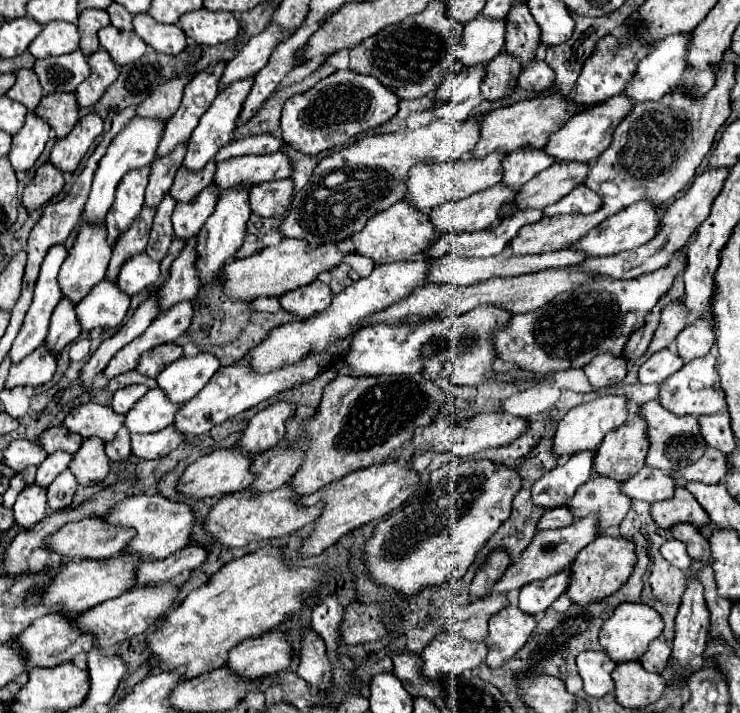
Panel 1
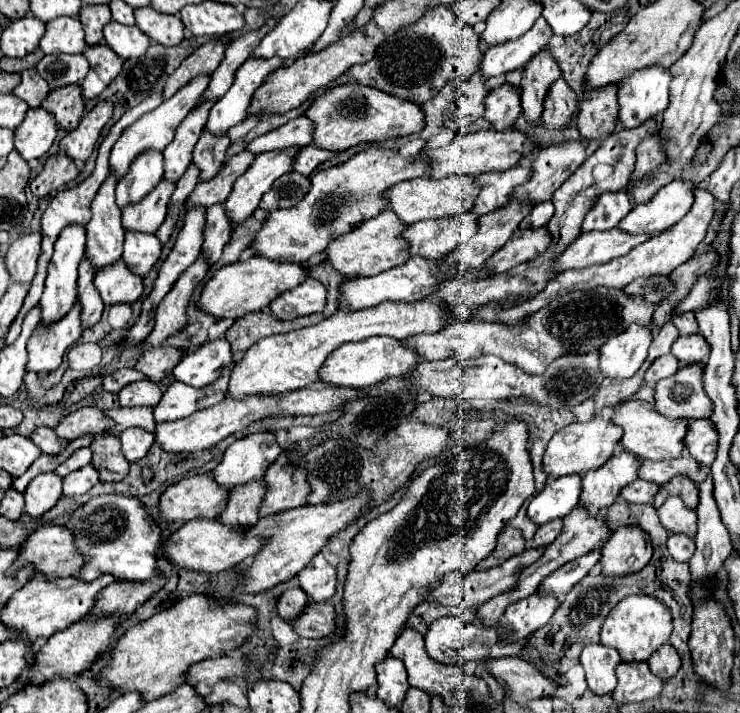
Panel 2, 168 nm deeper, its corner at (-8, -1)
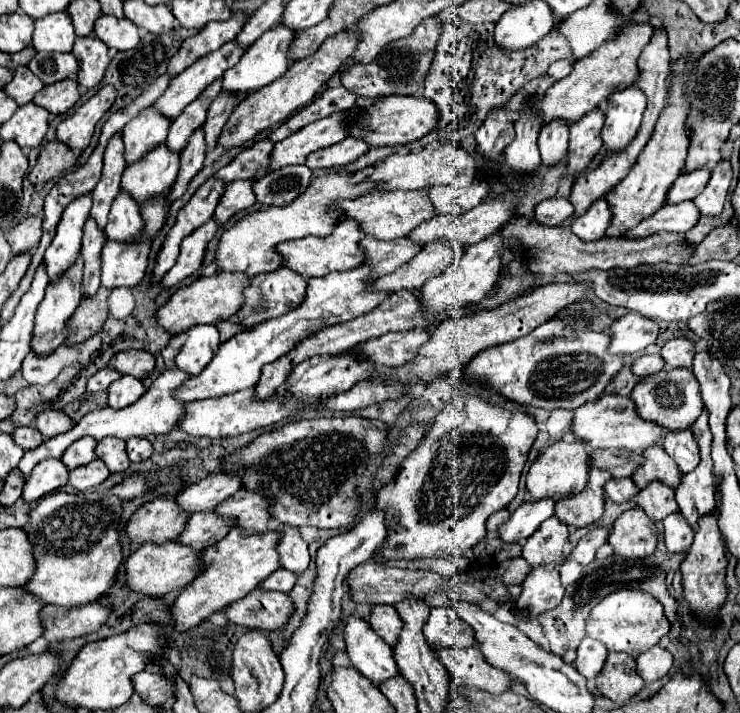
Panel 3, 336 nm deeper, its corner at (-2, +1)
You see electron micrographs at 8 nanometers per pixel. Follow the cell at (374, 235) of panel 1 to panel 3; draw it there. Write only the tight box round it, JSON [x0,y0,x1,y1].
[278,219,364,277]

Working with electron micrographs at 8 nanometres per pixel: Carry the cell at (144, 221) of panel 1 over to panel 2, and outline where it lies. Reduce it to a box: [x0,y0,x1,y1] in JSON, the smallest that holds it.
[122,179,174,235]

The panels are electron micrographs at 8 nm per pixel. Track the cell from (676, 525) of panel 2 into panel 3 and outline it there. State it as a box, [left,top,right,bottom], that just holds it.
[632,481,678,521]

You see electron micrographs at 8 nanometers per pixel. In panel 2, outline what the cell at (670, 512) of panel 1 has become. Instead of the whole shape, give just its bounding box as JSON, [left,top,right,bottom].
[654,477,700,509]

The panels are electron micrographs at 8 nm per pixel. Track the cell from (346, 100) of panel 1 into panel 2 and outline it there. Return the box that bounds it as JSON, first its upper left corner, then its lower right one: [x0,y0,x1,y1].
[292,83,424,177]

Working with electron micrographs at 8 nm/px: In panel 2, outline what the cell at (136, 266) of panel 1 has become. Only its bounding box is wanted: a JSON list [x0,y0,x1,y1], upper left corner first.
[122,233,162,277]

